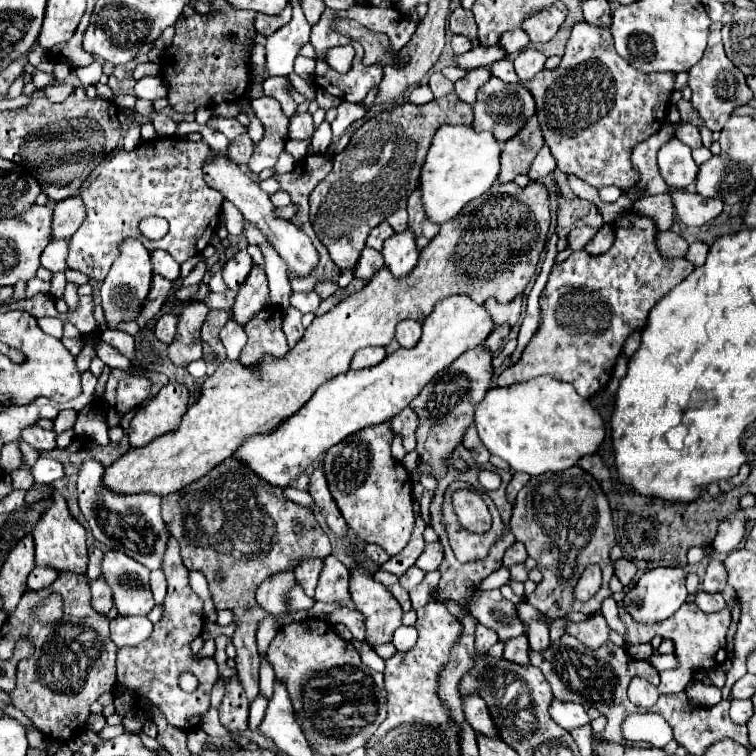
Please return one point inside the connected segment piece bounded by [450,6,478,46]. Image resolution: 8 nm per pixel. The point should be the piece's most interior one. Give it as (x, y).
(461, 22)

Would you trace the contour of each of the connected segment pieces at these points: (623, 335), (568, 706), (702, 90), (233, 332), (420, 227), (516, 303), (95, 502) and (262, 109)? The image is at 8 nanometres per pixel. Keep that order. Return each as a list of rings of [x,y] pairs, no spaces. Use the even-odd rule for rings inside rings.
[[[626,212],[616,220],[614,232],[616,242],[606,254],[590,256],[580,250],[572,252],[562,264],[552,266],[540,296],[540,326],[518,364],[498,376],[498,386],[512,386],[548,374],[574,384],[582,398],[592,398],[610,382],[626,338],[642,330],[652,306],[694,270],[686,258],[662,258],[658,254],[658,230],[650,218]]]
[[[552,698],[550,716],[564,730],[572,730],[576,726],[582,726],[582,724],[590,722],[588,716],[586,716],[586,710],[580,704],[576,704],[576,702],[562,702],[562,700],[556,700],[556,698]]]
[[[712,22],[710,24],[710,38],[708,38],[708,48],[700,60],[688,74],[688,86],[692,90],[692,106],[704,120],[706,128],[720,132],[726,120],[734,114],[738,106],[744,106],[752,100],[752,90],[746,84],[746,76],[728,60],[722,48],[722,38],[720,38],[720,28],[722,22]]]
[[[230,318],[228,324],[226,324],[226,326],[222,328],[222,332],[220,332],[220,338],[222,338],[222,342],[224,342],[228,360],[238,362],[238,356],[240,356],[242,348],[246,346],[246,340],[248,340],[244,328],[240,328],[240,326]]]
[[[420,186],[412,192],[410,200],[408,200],[408,214],[410,214],[410,220],[408,220],[408,228],[416,234],[416,242],[418,242],[418,248],[424,248],[436,234],[438,234],[438,226],[432,224],[424,212],[424,206],[422,206],[422,196],[420,196]]]
[[[518,296],[508,304],[500,304],[496,298],[488,298],[486,306],[488,306],[488,310],[490,310],[492,318],[494,318],[494,324],[508,322],[508,324],[514,326],[520,320],[520,314],[522,314],[522,298],[524,296]]]
[[[84,460],[82,468],[78,472],[78,506],[90,524],[92,536],[102,542],[110,550],[122,550],[136,562],[144,564],[148,570],[156,570],[162,564],[164,548],[168,544],[168,532],[166,524],[160,516],[160,496],[142,492],[124,496],[118,492],[112,492],[104,486],[104,470],[106,466],[98,460]]]
[[[268,96],[252,100],[252,110],[264,126],[264,136],[248,162],[248,168],[258,174],[264,168],[272,168],[284,150],[288,140],[288,116],[282,112],[280,104]]]

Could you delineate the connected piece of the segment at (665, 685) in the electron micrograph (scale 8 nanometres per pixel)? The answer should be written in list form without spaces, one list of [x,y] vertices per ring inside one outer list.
[[[684,602],[680,606],[680,610],[670,616],[668,620],[656,624],[636,624],[628,614],[626,610],[622,608],[622,604],[618,604],[620,608],[620,618],[624,620],[626,628],[628,628],[628,640],[630,644],[644,644],[644,642],[650,642],[657,633],[662,638],[670,638],[674,642],[674,654],[678,658],[678,668],[676,670],[666,670],[666,672],[660,672],[660,694],[672,694],[672,692],[682,692],[686,690],[686,686],[694,680],[694,674],[698,670],[712,670],[712,668],[718,668],[726,662],[726,630],[730,626],[730,610],[724,608],[724,610],[718,610],[718,612],[712,612],[712,614],[706,614],[706,612],[700,612],[700,608],[696,608],[694,602]]]

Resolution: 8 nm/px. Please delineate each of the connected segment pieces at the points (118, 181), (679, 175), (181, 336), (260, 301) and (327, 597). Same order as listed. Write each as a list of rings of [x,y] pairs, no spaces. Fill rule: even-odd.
[[[160,138],[160,140],[152,140],[152,142],[144,142],[144,144],[136,146],[132,152],[120,150],[120,152],[112,154],[110,158],[106,158],[98,166],[96,176],[90,180],[90,184],[80,194],[84,200],[84,206],[86,206],[86,218],[84,218],[82,226],[78,228],[78,232],[70,238],[66,266],[70,270],[84,272],[90,280],[102,282],[104,276],[108,274],[112,262],[118,256],[120,240],[124,236],[134,236],[134,234],[150,252],[156,248],[162,248],[168,254],[172,254],[174,260],[180,264],[192,256],[200,254],[210,244],[210,236],[218,230],[220,208],[222,208],[222,200],[224,200],[220,192],[216,192],[214,188],[208,188],[208,184],[204,182],[202,166],[204,166],[208,152],[210,152],[210,146],[204,140],[190,142],[190,140],[182,140],[182,138]],[[148,216],[162,216],[168,220],[170,232],[162,240],[148,240],[140,234],[138,224],[142,218],[148,218]]]
[[[675,136],[660,148],[658,168],[664,182],[674,190],[686,190],[698,174],[698,166],[692,160],[692,150]]]
[[[190,304],[190,306],[182,308],[182,312],[178,314],[176,338],[164,352],[176,366],[186,368],[190,362],[202,358],[200,328],[202,328],[208,312],[210,312],[210,308],[206,304]]]
[[[256,266],[252,268],[252,276],[240,286],[236,302],[232,306],[232,318],[240,324],[246,326],[252,316],[256,316],[260,310],[270,306],[270,290],[268,290],[268,280],[266,274]]]
[[[334,556],[324,558],[324,572],[320,574],[320,584],[316,586],[314,600],[340,604],[344,608],[354,610],[354,602],[348,592],[348,576],[350,570],[342,562],[338,562]]]

